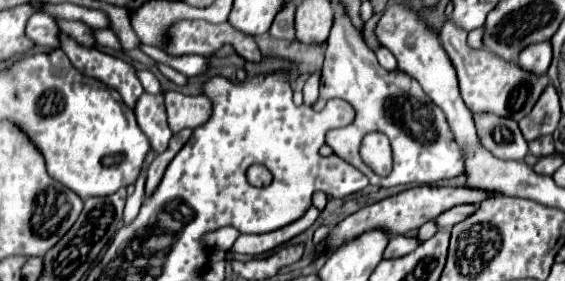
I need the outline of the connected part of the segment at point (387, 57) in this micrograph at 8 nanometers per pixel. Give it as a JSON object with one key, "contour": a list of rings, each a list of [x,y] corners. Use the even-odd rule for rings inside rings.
{"contour":[[[384,46],[376,50],[376,58],[378,58],[378,62],[380,62],[382,68],[386,68],[386,70],[396,70],[396,58],[394,58],[392,52],[386,50]]]}

